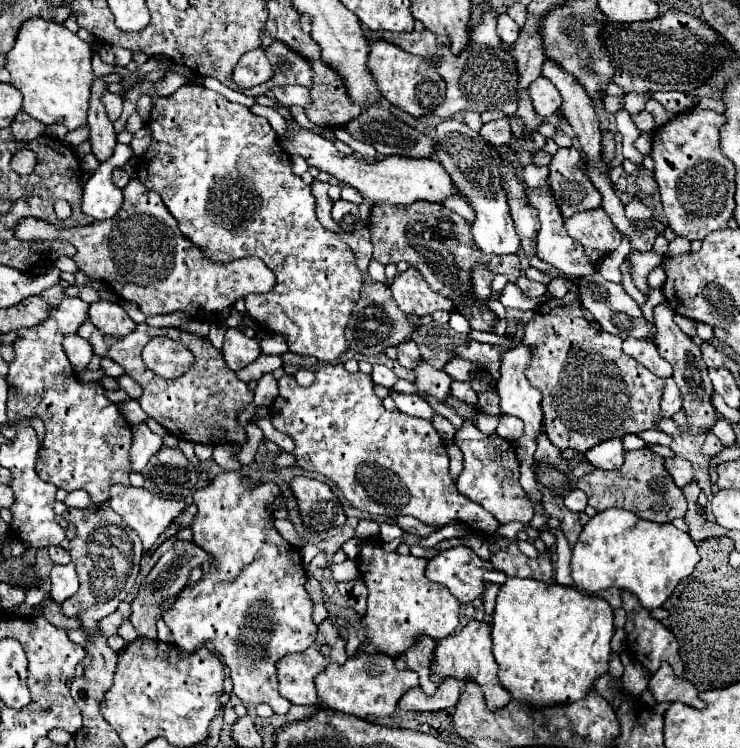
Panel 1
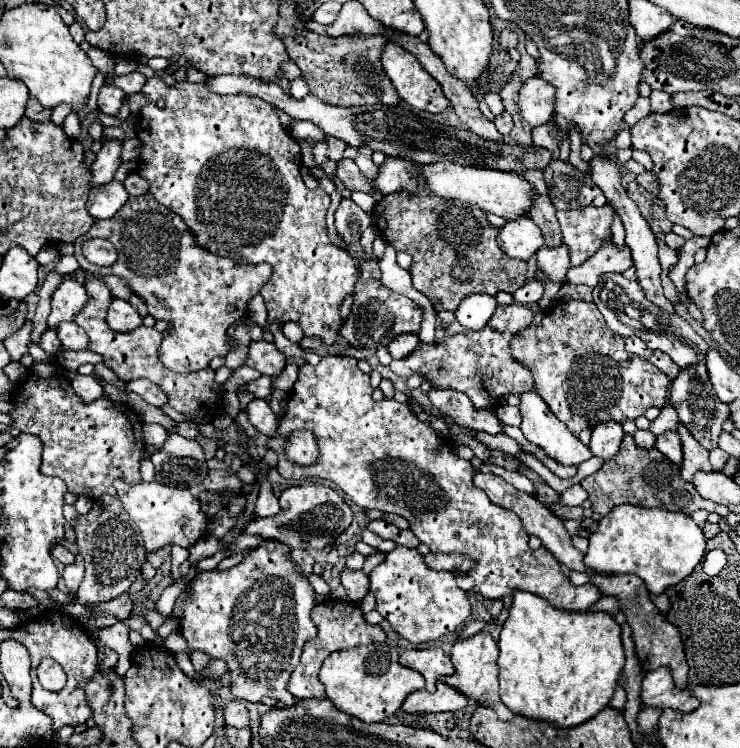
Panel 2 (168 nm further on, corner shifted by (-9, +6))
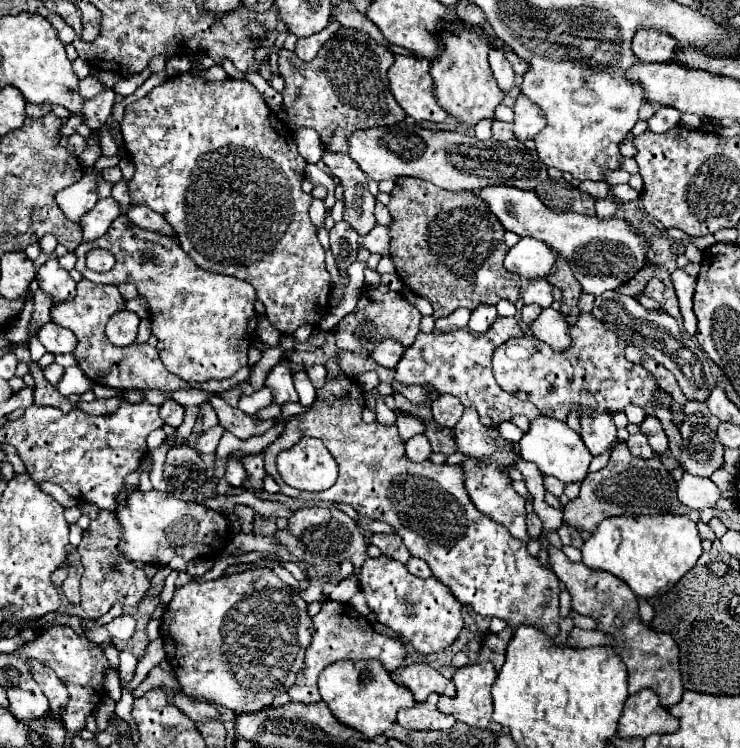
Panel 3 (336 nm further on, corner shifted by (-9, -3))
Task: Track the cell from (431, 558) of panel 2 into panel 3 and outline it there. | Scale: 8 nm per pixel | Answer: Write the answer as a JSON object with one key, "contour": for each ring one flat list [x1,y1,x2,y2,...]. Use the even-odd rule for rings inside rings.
{"contour":[[410,558,410,560,406,562,406,568,408,568,410,574,414,574,414,576,418,576,418,578,430,578,430,576,432,576,428,564,426,564,424,560,420,560,420,558]]}

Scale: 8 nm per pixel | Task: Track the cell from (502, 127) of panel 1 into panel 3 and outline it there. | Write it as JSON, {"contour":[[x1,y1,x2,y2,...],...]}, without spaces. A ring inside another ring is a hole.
{"contour":[[492,120,492,138,498,140,498,142,504,142,504,140,514,138,512,124,508,124,508,122,500,122,500,120]]}

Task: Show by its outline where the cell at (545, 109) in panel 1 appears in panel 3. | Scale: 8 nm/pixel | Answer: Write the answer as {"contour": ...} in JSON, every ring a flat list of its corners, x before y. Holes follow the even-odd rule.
{"contour":[[524,94,518,96,516,106,514,106,516,118,514,118,514,138,520,142,526,142,530,138,534,138,542,128,544,128,544,114,542,110,532,104]]}

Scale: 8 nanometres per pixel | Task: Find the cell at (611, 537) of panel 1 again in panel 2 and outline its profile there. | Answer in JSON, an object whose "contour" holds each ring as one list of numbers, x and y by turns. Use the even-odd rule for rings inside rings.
{"contour":[[618,505,600,519,598,531,588,537,584,565,600,575,638,575,652,595,686,579,706,555,702,529,684,513,666,509,644,509,640,505]]}

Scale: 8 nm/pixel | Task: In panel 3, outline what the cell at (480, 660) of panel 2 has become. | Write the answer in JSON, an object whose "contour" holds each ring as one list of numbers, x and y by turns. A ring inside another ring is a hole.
{"contour":[[480,662,474,666,464,666,458,668,452,682,456,686,456,696,448,698,448,696,440,696,438,700,438,710,442,714,450,714,454,716,458,722,468,724,470,728,478,728,478,730,490,730,490,732,502,732,500,726,494,724,492,720,492,696,490,696,490,686,496,680,496,670,492,666,492,662]]}

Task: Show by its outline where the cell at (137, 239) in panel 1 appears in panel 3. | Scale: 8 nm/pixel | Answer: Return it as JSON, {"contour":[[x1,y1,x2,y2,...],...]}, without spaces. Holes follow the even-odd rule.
{"contour":[[118,216,112,222,112,228,108,228,108,232,102,238,94,242,82,242,74,252,78,256,76,270,80,270,86,280,96,282,96,284,112,284,112,286,118,286,122,282,132,282,138,288,140,296,148,300,152,332,158,338,156,350,160,354,162,364,178,378,186,382,224,380,224,378,232,378,242,366,248,364,246,354,248,354,250,344,256,340,256,312,254,312,256,292,252,290,248,282,232,278,232,276,212,274,198,268,190,260,190,256,180,248,176,236,168,238,156,232,146,232,134,226,128,220,128,216],[92,248,104,248,114,254,116,264,110,272,92,272,86,266,86,252]]}

